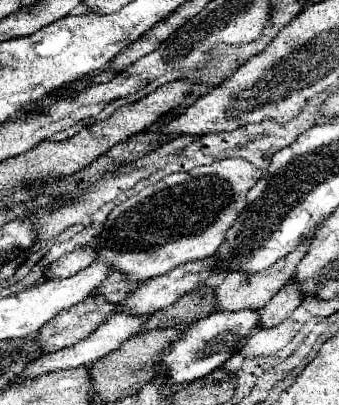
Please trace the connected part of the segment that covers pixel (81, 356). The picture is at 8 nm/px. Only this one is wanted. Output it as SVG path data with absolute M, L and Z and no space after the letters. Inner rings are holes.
M113 314L109 320L105 320L93 334L89 334L85 340L79 340L77 344L63 348L59 352L51 352L51 354L41 354L37 360L33 360L33 364L29 364L29 368L25 368L25 372L21 376L17 376L17 380L11 380L9 384L21 384L21 380L27 378L37 378L41 374L49 374L55 370L65 370L65 368L77 368L77 366L87 366L91 362L97 362L99 358L103 358L105 354L113 352L121 342L125 342L127 338L135 336L141 326L143 326L145 318L143 316L127 316L127 314Z

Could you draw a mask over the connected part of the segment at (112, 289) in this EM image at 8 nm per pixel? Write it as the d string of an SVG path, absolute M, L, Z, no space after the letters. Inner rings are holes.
M111 272L111 276L101 284L101 288L95 288L91 296L105 296L105 300L109 302L121 302L121 298L125 298L137 286L139 282L127 280L121 272Z

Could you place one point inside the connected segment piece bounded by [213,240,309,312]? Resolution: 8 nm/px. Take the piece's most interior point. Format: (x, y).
(239, 291)

